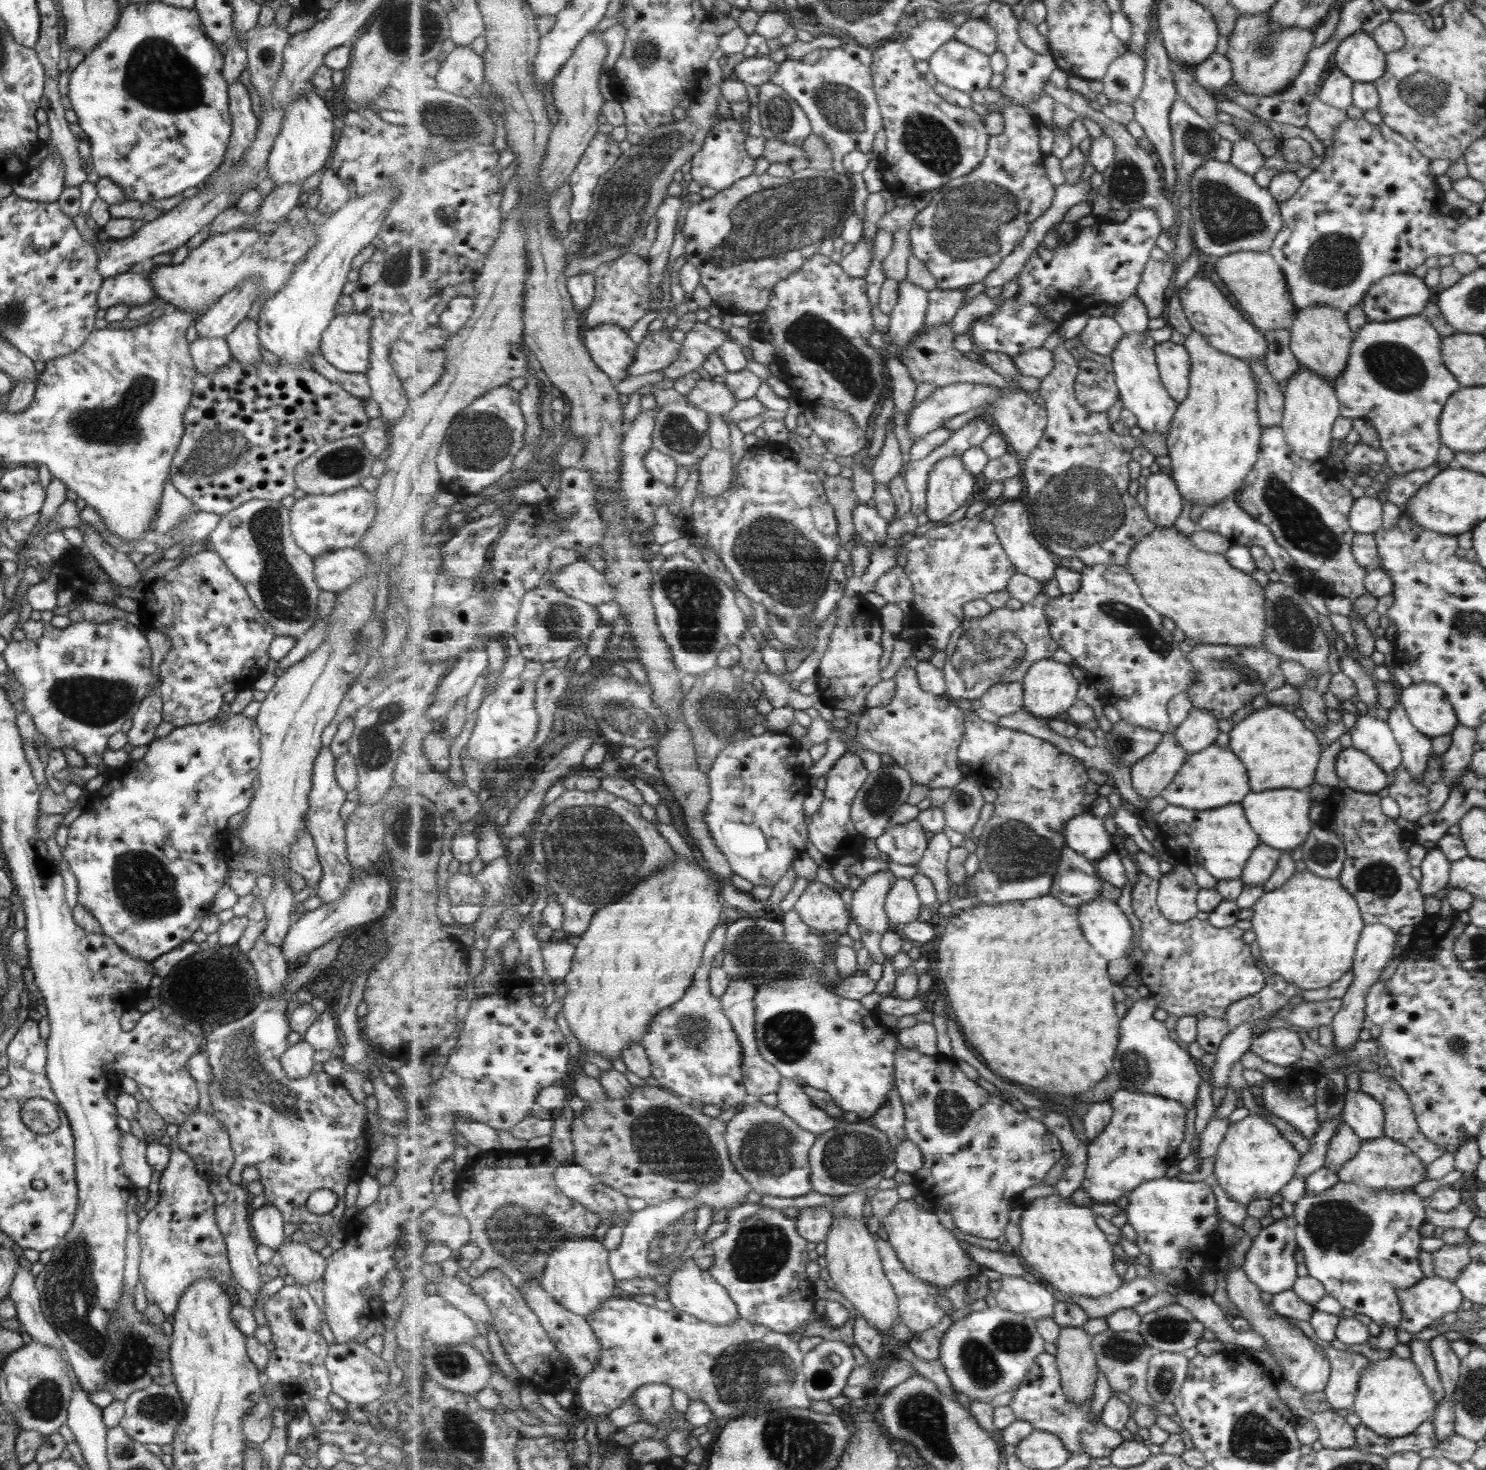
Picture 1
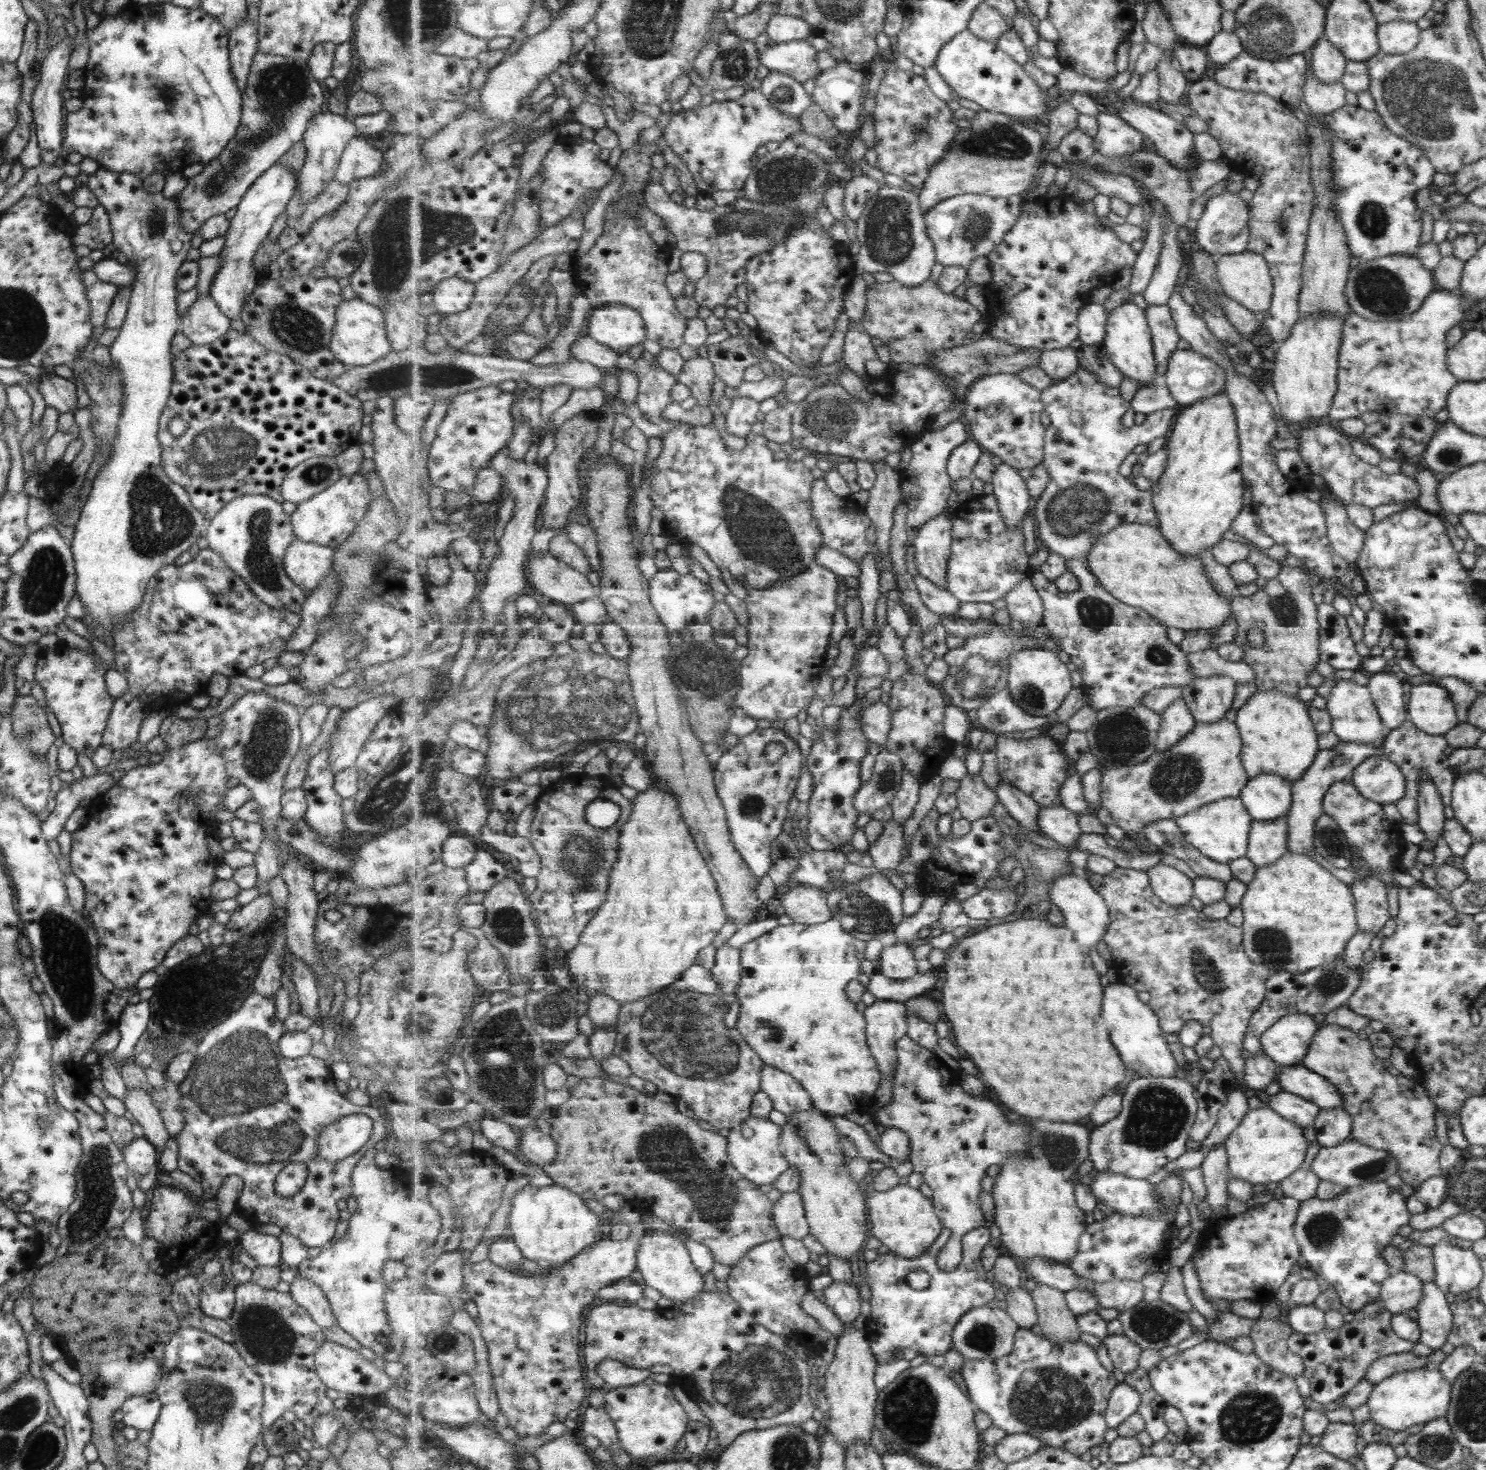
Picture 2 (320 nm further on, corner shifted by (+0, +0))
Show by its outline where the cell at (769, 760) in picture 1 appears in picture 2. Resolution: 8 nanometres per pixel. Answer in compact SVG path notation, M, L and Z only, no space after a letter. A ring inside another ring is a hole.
M757 728L738 741L736 746L724 750L714 775L717 793L727 810L733 845L759 879L768 874L773 865L773 842L784 833L783 826L787 824L785 820L789 814L787 806L801 778L803 754L799 742L779 728ZM773 742L784 746L784 756L777 763L769 763L766 755L767 747Z

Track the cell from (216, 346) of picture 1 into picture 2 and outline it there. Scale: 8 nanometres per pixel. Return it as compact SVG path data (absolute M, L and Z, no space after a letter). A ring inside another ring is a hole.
M199 296L181 314L180 322L181 334L193 345L207 344L229 329L229 319L219 312L209 296Z

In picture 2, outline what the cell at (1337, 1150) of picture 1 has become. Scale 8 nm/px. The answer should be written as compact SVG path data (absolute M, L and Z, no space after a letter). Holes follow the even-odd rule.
M1341 1108L1320 1109L1313 1119L1312 1128L1320 1147L1330 1147L1347 1140L1350 1116Z

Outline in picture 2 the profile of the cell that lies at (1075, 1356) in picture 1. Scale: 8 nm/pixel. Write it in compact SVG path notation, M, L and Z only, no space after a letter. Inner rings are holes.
M1037 1282L1031 1293L1037 1307L1038 1326L1049 1342L1065 1344L1081 1341L1084 1332L1077 1321L1078 1315L1068 1307L1066 1292Z

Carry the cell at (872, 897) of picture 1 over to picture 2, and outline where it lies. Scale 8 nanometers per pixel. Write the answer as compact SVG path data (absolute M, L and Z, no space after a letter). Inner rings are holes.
M894 818L884 822L885 830L867 851L875 862L875 868L880 870L895 870L902 865L903 849L905 849L905 832L903 825L899 824Z

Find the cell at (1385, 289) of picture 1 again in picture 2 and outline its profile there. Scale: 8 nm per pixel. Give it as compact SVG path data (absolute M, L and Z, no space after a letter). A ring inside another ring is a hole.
M1411 255L1373 258L1369 262L1359 262L1348 271L1345 301L1349 309L1361 318L1379 322L1402 321L1418 311L1424 298L1434 291L1433 282L1432 272L1425 270Z

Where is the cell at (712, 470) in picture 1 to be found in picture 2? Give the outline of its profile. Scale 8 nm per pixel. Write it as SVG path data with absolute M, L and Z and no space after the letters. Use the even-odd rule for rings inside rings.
M734 395L731 407L724 417L725 426L729 434L739 437L746 436L753 430L760 410L760 402L751 397Z

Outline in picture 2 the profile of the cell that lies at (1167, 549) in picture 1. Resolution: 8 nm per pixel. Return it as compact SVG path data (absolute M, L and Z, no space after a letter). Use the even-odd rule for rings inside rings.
M1125 523L1116 526L1115 529L1110 530L1105 536L1099 538L1096 544L1093 545L1091 553L1085 558L1088 562L1089 568L1092 573L1100 579L1101 584L1109 591L1115 598L1121 599L1123 602L1128 603L1129 606L1136 606L1137 608L1149 611L1159 622L1164 623L1165 626L1173 626L1175 628L1181 628L1183 631L1198 631L1205 629L1219 629L1223 624L1223 621L1231 613L1231 604L1223 594L1220 594L1219 590L1215 589L1215 583L1212 582L1211 578L1208 578L1207 570L1204 570L1203 562L1201 562L1199 554L1182 554L1175 546L1172 545L1168 538L1164 537L1160 527L1144 525L1139 523Z

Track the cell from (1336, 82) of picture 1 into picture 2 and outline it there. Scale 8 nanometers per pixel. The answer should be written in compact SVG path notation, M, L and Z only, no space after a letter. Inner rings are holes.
M1317 39L1312 45L1311 72L1323 84L1338 81L1344 71L1346 58L1327 40Z

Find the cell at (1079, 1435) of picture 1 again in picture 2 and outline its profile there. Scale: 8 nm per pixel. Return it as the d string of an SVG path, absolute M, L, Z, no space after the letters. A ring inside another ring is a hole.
M1020 1328L1016 1336L1016 1348L1007 1357L984 1361L966 1360L962 1368L962 1379L972 1401L994 1420L993 1424L1007 1431L1008 1435L1027 1433L1043 1444L1064 1448L1075 1454L1085 1454L1093 1446L1104 1444L1105 1432L1110 1428L1106 1419L1109 1399L1118 1385L1117 1378L1107 1370L1099 1358L1097 1349L1088 1343L1049 1342L1029 1329Z

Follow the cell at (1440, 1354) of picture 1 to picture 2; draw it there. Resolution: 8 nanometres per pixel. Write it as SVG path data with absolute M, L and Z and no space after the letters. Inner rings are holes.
M1432 1280L1422 1281L1421 1299L1414 1308L1420 1331L1418 1343L1435 1351L1447 1342L1447 1334L1453 1326L1448 1305L1445 1293Z

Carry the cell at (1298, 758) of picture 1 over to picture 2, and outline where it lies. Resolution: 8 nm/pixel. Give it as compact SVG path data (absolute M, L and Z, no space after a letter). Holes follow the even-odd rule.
M1256 690L1245 701L1237 710L1234 722L1237 722L1237 730L1241 730L1241 738L1245 738L1240 761L1245 762L1247 778L1273 774L1290 783L1301 778L1319 750L1307 712L1299 699L1276 690Z

